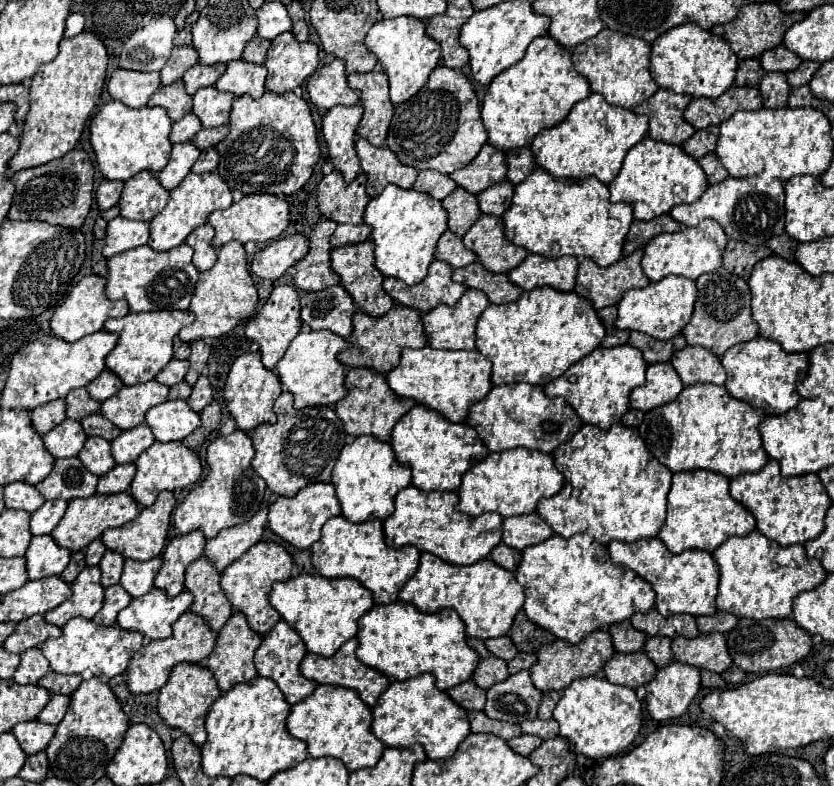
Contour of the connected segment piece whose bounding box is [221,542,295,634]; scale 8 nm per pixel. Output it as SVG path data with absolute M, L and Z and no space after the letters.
M257 542L239 560L235 560L231 566L227 566L223 570L221 588L225 590L233 608L237 608L239 612L243 612L247 616L249 626L259 634L267 634L281 620L281 616L277 614L277 610L269 602L271 586L273 586L273 582L289 580L293 576L293 568L295 568L293 556L281 544Z

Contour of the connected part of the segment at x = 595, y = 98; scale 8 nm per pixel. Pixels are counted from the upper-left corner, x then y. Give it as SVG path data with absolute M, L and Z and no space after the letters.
M593 92L585 100L577 102L563 122L541 130L535 136L531 150L537 164L557 178L597 176L603 184L611 184L611 180L619 174L629 148L641 142L647 132L649 116L639 116L633 110L607 104L601 94Z

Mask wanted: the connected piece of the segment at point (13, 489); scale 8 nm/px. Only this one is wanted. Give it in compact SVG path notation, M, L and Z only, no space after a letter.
M13 482L13 484L5 486L5 506L7 508L33 512L43 502L45 502L45 498L41 496L41 492L29 482Z

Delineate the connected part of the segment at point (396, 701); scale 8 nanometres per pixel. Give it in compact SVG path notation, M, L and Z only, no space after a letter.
M431 674L391 682L391 686L381 694L377 706L373 708L371 730L387 746L411 748L413 744L421 744L429 760L451 758L457 752L459 744L471 734L465 708L453 702L447 692L441 692L435 686Z

